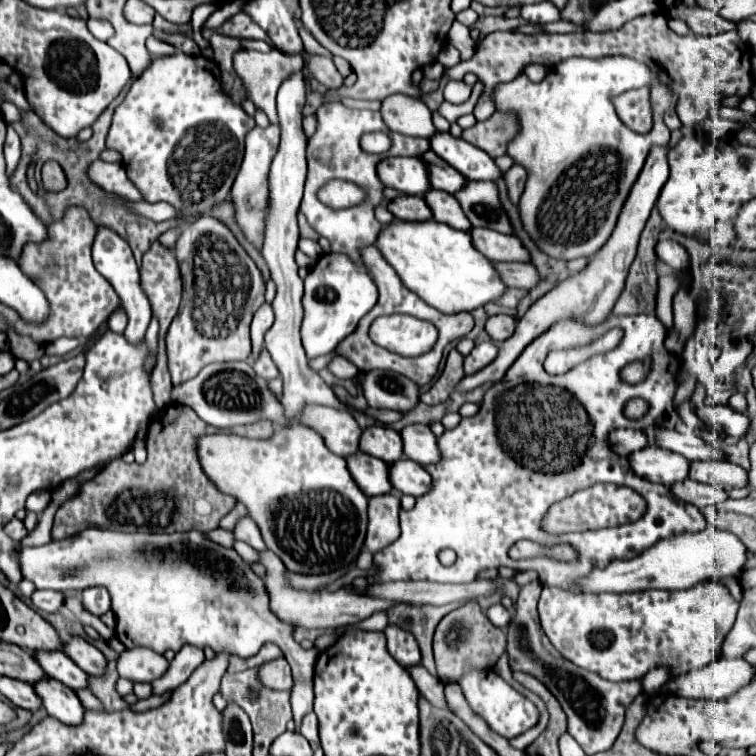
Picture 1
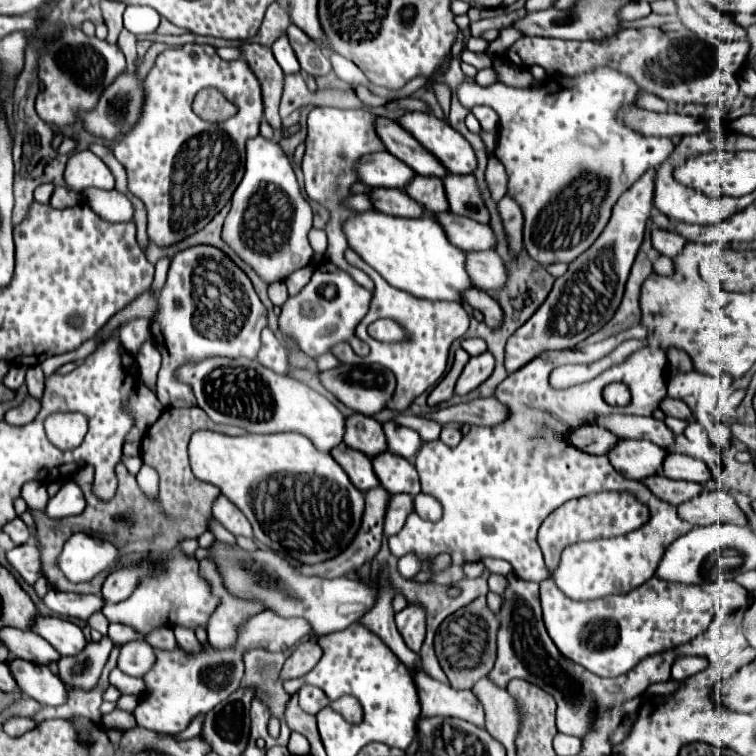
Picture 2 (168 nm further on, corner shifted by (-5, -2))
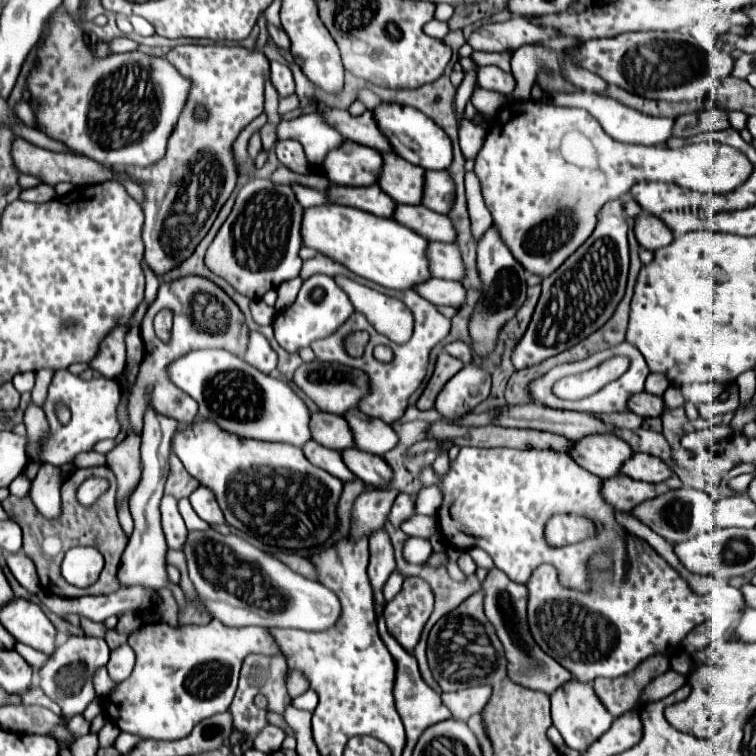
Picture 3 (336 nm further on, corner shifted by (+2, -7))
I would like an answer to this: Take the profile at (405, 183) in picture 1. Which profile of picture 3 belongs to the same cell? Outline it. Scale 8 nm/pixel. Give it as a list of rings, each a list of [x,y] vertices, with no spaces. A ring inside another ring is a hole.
[[[348,140],[326,156],[324,174],[338,186],[374,186],[380,180],[382,166],[382,154]]]

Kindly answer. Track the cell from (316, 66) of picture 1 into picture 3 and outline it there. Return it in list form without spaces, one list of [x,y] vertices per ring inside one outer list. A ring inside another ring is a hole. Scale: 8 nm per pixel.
[[[268,26],[268,34],[270,38],[274,40],[274,44],[282,50],[288,50],[290,48],[290,38],[286,36],[286,32],[282,28],[276,28],[276,26]]]

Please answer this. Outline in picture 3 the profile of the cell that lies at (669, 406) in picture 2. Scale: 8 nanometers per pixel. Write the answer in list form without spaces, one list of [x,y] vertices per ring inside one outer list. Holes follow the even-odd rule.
[[[640,392],[628,400],[630,412],[642,416],[642,418],[660,418],[666,410],[662,396],[652,396],[648,392]]]

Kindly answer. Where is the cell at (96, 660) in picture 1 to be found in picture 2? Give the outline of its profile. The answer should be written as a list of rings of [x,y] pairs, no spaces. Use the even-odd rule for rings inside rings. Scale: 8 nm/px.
[[[37,615],[33,621],[33,627],[29,627],[33,633],[41,635],[43,639],[47,639],[55,651],[59,655],[77,655],[83,647],[85,647],[85,637],[83,631],[61,617],[45,617],[45,615]]]

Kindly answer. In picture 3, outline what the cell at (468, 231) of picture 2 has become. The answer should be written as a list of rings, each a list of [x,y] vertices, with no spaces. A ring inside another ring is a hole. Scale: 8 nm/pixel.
[[[396,206],[394,220],[400,224],[412,228],[420,236],[424,236],[428,242],[456,242],[456,228],[452,220],[444,214],[436,214],[424,206]]]

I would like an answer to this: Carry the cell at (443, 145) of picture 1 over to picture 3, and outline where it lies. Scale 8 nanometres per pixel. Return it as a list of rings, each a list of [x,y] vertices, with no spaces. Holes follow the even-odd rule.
[[[380,104],[374,110],[374,116],[376,116],[376,122],[380,124],[380,130],[384,132],[384,136],[388,136],[390,144],[394,146],[394,150],[400,158],[404,158],[424,170],[448,170],[448,166],[454,160],[452,140],[440,126],[436,126],[432,120],[428,120],[420,110],[400,106],[400,104]]]

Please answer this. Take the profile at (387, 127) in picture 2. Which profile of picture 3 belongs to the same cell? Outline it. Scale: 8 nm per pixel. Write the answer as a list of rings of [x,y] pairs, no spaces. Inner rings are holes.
[[[318,106],[318,112],[324,116],[324,120],[328,120],[328,124],[332,124],[348,140],[374,148],[376,152],[382,152],[382,154],[394,152],[388,138],[380,132],[372,112],[366,110],[362,116],[352,116],[352,114],[348,114],[348,110],[326,108],[326,106]]]

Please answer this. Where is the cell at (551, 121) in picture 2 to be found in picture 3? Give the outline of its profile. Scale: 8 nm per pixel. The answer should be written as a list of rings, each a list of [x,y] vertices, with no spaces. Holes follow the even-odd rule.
[[[512,100],[494,118],[486,142],[476,156],[474,172],[482,182],[486,206],[520,264],[542,278],[550,276],[570,254],[574,254],[596,228],[598,210],[622,194],[630,192],[636,182],[666,182],[704,194],[730,194],[752,174],[752,162],[736,148],[702,142],[678,150],[666,146],[630,146],[612,140],[598,128],[596,118],[582,108],[564,108],[534,100]]]

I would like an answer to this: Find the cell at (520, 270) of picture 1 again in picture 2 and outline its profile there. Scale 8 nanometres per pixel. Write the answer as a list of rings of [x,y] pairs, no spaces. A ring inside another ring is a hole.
[[[465,251],[465,269],[471,283],[483,291],[503,287],[505,265],[495,251]]]

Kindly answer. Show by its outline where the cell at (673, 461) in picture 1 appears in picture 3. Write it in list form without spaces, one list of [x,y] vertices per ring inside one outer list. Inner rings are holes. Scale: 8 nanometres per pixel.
[[[594,434],[578,440],[576,448],[570,452],[570,456],[588,472],[600,476],[602,480],[608,480],[612,476],[622,474],[620,468],[624,466],[624,460],[628,460],[634,454],[630,444],[626,444],[622,438],[614,434]]]

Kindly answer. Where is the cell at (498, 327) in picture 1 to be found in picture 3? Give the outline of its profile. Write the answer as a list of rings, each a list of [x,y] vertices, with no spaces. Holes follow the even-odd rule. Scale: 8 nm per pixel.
[[[430,278],[428,282],[416,286],[416,292],[430,300],[436,306],[452,306],[460,308],[460,304],[466,304],[466,290],[460,282],[452,280],[440,280],[440,278]]]

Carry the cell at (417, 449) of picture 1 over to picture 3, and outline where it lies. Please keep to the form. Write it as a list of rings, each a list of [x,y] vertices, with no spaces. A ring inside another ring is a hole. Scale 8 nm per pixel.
[[[360,410],[348,412],[346,420],[354,432],[358,450],[364,450],[364,452],[370,452],[376,456],[384,456],[398,444],[398,434],[392,430],[390,424],[384,424],[382,420],[364,416],[364,412],[360,412]]]

